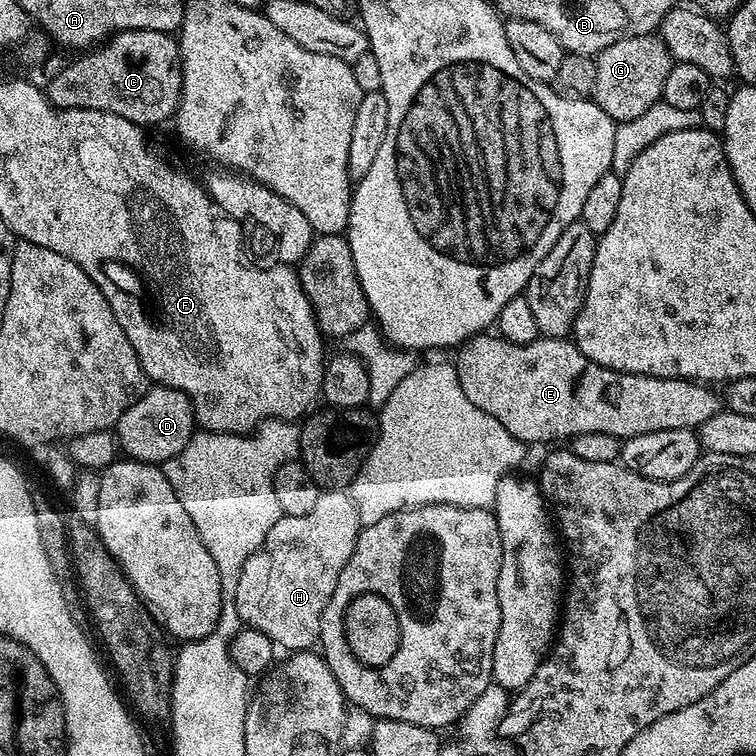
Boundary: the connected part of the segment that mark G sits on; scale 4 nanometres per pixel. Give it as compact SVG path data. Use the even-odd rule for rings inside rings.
M656 34L622 38L614 42L614 46L606 46L606 50L596 53L594 59L598 66L594 99L599 108L606 110L612 122L630 122L630 118L639 118L654 106L654 102L661 100L666 74L670 74L674 63L672 55Z

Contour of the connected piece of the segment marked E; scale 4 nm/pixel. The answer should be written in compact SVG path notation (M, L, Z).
M481 334L461 344L455 356L458 382L466 398L470 398L478 410L486 410L490 418L498 418L498 422L502 422L502 426L526 446L548 444L551 440L567 441L578 434L610 434L627 438L654 434L654 430L699 430L702 422L726 408L721 393L716 393L712 389L715 387L707 383L680 378L663 380L657 376L610 370L598 366L598 362L590 362L590 358L586 358L586 354L582 354L582 350L578 350L575 342L568 338L545 336L529 344L512 344L499 334Z

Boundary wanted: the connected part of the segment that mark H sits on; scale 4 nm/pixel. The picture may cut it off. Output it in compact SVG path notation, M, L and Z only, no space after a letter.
M344 490L321 491L318 502L315 504L314 510L310 510L310 514L298 514L297 516L277 515L274 526L270 526L270 534L266 534L266 542L257 552L250 554L250 558L246 558L246 566L242 566L242 578L238 578L238 586L234 589L236 615L239 616L241 625L253 628L254 630L260 630L262 634L266 634L266 638L272 640L277 649L284 650L284 648L288 648L287 651L289 653L303 652L311 649L320 639L322 614L329 611L330 605L337 595L340 586L340 575L346 566L346 562L350 562L350 554L354 552L355 542L360 537L361 527L356 503L352 500L351 495Z

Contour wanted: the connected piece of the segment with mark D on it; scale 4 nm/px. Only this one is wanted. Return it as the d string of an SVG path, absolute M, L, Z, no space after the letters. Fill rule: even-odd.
M152 386L141 392L139 398L126 410L126 414L122 414L114 435L119 451L127 459L162 466L188 445L197 428L192 403L186 394L182 394L182 390Z

